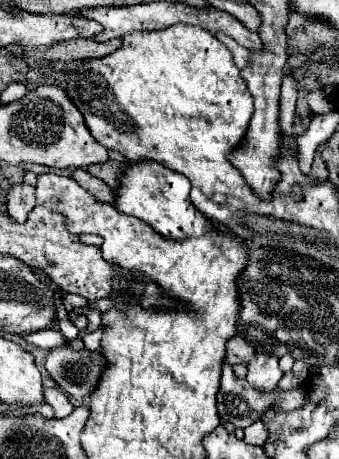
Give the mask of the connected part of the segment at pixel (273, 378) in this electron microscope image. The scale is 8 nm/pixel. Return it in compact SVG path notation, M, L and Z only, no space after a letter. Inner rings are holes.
M256 352L248 362L248 374L246 374L250 386L256 386L260 390L274 390L278 380L282 378L282 370L278 366L278 356Z

